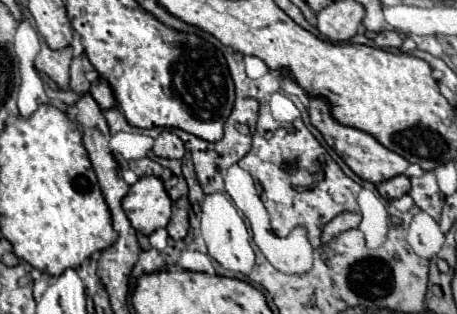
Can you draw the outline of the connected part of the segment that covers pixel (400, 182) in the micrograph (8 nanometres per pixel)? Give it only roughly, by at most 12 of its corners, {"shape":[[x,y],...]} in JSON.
{"shape":[[404,174],[380,182],[382,198],[392,200],[410,190]]}

